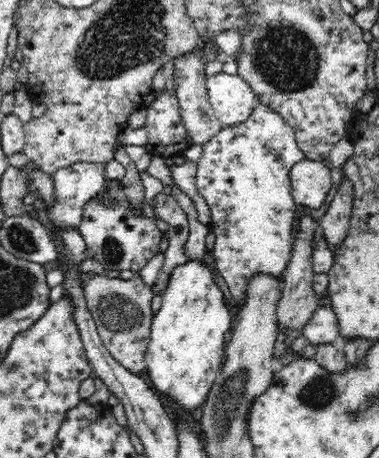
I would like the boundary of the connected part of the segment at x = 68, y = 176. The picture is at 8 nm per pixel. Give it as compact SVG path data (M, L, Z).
M74 162L52 173L58 203L47 213L55 227L73 227L73 229L79 227L86 202L98 196L109 180L106 176L106 164L106 162Z

